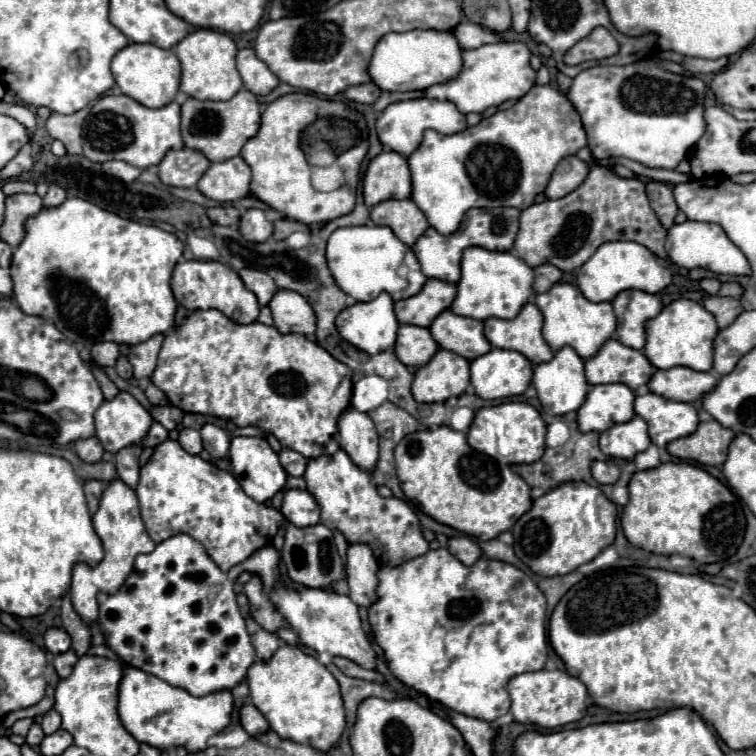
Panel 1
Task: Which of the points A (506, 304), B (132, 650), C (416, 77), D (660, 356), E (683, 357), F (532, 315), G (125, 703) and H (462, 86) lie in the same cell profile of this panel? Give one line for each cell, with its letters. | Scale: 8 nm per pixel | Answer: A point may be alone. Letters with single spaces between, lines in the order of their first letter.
A
B
C
D E
F
G
H

